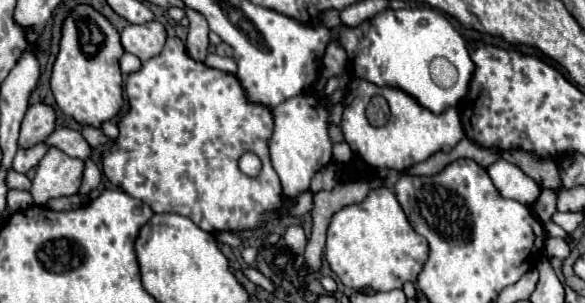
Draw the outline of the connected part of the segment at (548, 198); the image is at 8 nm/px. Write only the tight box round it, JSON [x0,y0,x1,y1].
[532,191,556,223]

